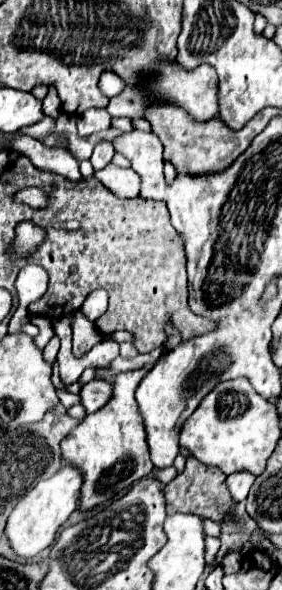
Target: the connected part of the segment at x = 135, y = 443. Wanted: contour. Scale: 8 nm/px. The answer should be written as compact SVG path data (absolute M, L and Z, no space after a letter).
M143 366L133 372L117 374L111 382L111 400L97 412L87 414L77 428L73 428L61 442L65 462L75 464L83 472L83 492L81 510L91 510L97 504L117 498L133 482L147 476L153 470L147 452L147 434L143 428L143 418L135 402L135 388L145 378L153 366Z

